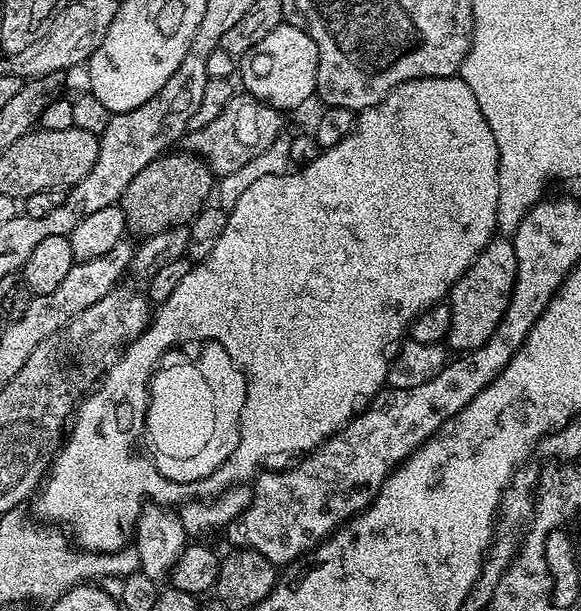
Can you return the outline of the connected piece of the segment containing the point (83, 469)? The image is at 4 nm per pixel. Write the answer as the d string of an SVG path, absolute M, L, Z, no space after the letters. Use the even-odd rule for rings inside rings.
M459 74L411 79L398 85L382 102L359 112L354 129L342 141L338 141L338 145L323 148L318 158L303 164L299 169L254 181L254 185L250 185L250 189L246 189L246 193L238 197L238 205L234 205L234 209L228 212L226 230L223 231L218 245L214 245L214 253L199 260L190 269L190 273L186 273L185 279L178 284L178 289L174 289L174 293L170 293L170 297L166 297L166 301L155 308L154 318L144 328L143 333L109 362L99 386L80 400L71 420L70 430L48 469L47 478L35 492L35 518L45 524L59 525L66 529L73 540L80 539L79 546L85 551L120 553L129 546L133 538L140 512L146 506L144 498L147 495L156 505L180 505L201 497L215 497L229 487L255 480L263 470L279 471L308 452L315 451L335 431L341 431L359 411L364 410L385 386L390 363L387 358L384 360L380 351L386 350L395 339L403 340L412 322L427 307L441 302L462 277L462 273L470 269L470 265L482 254L486 244L497 234L497 213L498 145L494 142L494 133L490 133L490 125L486 125L486 117L482 117L482 109L478 109L478 100L470 90L470 85L466 85L466 81ZM195 339L214 341L222 345L222 349L226 349L228 356L236 360L236 366L244 372L248 388L246 401L243 403L244 414L240 416L240 440L234 453L230 453L230 457L216 472L199 483L173 483L171 479L164 478L158 467L156 471L150 460L143 459L136 452L136 438L139 435L141 438L144 431L144 412L148 410L148 384L151 383L154 372L161 366L160 358L171 347L176 347L179 343L192 343Z

